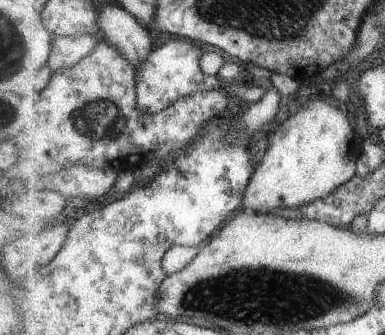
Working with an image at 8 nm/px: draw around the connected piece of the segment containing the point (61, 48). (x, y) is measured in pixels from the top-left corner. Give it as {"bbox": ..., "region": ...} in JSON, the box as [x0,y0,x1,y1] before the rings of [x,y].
{"bbox":[46,36,101,74],"region":[[[57,36],[54,40],[46,74],[64,72],[72,66],[76,66],[80,60],[88,56],[98,46],[101,36]]]}

